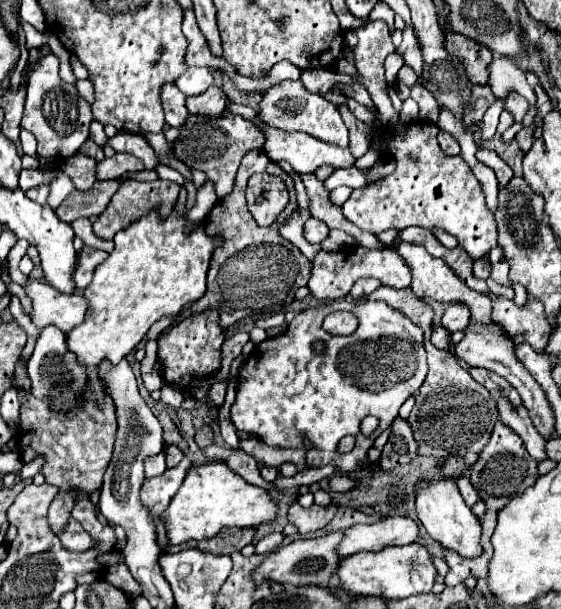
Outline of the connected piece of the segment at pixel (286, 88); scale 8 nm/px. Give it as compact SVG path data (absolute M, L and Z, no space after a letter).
M285 81L281 85L271 87L261 101L261 119L277 129L287 129L287 131L303 131L319 141L327 141L333 145L341 145L343 149L349 147L349 131L339 115L339 109L325 101L323 95L311 95L303 89L301 81Z

